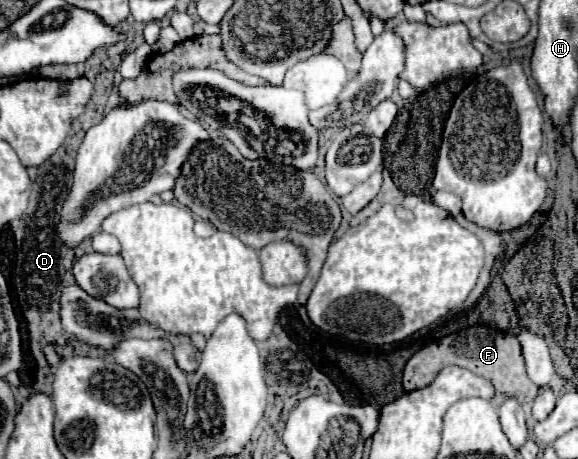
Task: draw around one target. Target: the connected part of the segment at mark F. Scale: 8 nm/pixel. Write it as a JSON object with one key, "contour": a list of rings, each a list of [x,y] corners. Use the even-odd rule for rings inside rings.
{"contour":[[[487,326],[465,328],[457,334],[449,334],[449,336],[441,338],[439,342],[433,342],[429,346],[421,348],[417,354],[411,356],[411,360],[407,362],[407,366],[403,370],[403,388],[407,392],[425,388],[427,384],[431,384],[431,380],[435,380],[435,376],[445,366],[451,366],[451,364],[467,368],[467,370],[475,372],[477,376],[493,380],[497,392],[501,392],[503,396],[513,396],[513,398],[517,398],[517,402],[533,402],[539,392],[539,388],[527,378],[519,340],[513,336],[509,338],[505,334],[489,330]]]}

